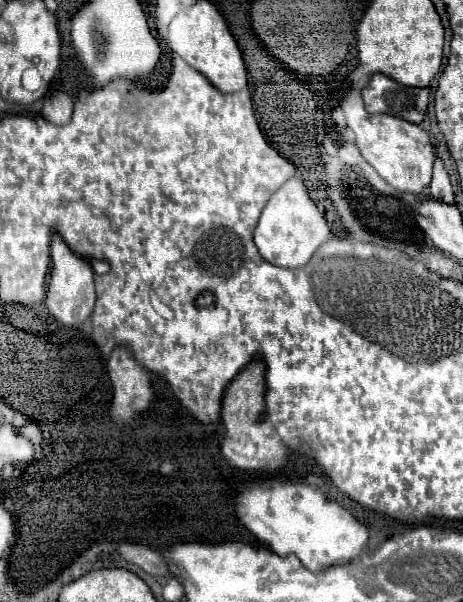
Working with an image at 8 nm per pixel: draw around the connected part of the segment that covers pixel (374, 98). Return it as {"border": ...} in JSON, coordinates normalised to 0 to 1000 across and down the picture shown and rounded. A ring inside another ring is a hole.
{"border":[[[816,123],[782,146],[782,166],[790,186],[799,189],[834,186],[907,206],[924,179],[924,153],[924,146],[890,150],[881,143],[864,143],[860,136],[847,136],[847,130],[829,130]]]}

